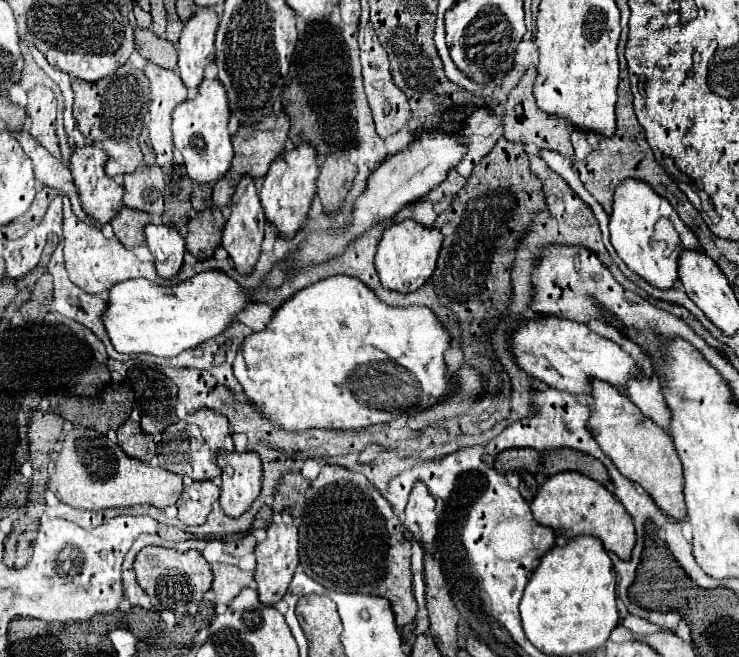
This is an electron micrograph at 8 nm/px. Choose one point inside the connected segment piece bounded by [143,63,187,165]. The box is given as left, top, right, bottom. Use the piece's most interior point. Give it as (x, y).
(167, 90)

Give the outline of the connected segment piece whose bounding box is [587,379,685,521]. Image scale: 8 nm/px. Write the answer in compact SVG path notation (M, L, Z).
M591 379L591 397L593 405L587 427L601 451L605 451L605 455L627 479L639 483L653 497L661 511L677 521L683 519L683 469L669 433L653 423L649 417L645 417L627 395L601 379Z

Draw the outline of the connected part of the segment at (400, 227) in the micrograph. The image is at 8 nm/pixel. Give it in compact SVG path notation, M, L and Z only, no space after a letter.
M405 219L403 223L389 227L383 233L375 253L375 269L377 269L381 285L385 289L399 291L399 293L411 293L419 289L431 277L435 269L441 243L443 243L443 235L437 229L423 227L413 219Z

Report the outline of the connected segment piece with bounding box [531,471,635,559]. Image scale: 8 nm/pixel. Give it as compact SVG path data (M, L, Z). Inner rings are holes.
M563 471L561 475L549 477L533 497L531 513L537 523L551 527L565 539L577 535L593 535L603 541L607 551L617 553L621 559L631 557L631 549L635 545L635 529L629 513L611 491L581 473Z

